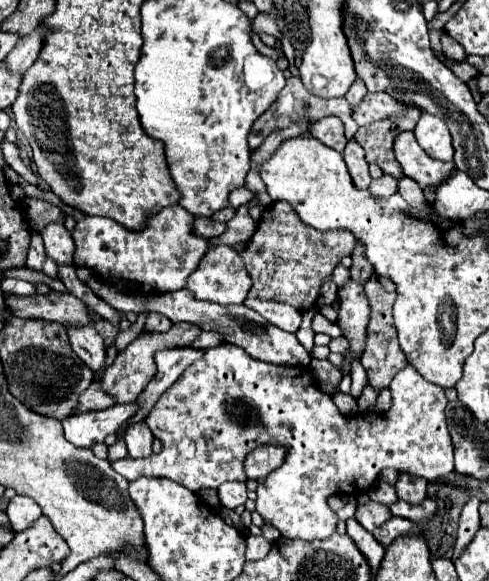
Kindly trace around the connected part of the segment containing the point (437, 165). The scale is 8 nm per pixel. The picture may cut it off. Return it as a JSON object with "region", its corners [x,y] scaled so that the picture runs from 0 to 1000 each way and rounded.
{"region":[[[843,225],[818,229],[818,236],[810,236],[806,263],[814,281],[826,291],[826,301],[851,308],[863,325],[875,318],[896,322],[904,308],[928,291],[928,281],[908,281],[908,277],[875,270],[867,256],[855,250]]]}

